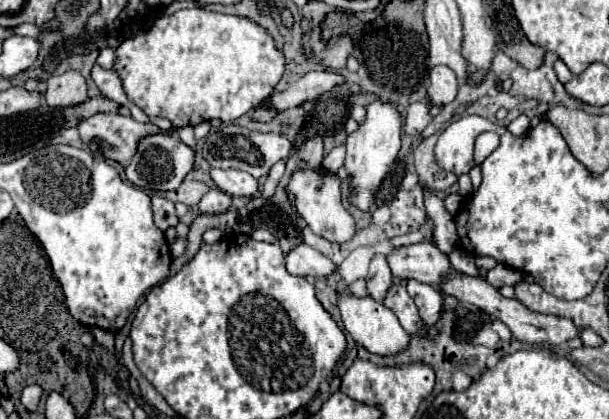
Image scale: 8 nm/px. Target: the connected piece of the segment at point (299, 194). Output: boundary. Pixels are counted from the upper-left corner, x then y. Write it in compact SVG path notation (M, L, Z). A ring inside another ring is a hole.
M296 170L290 178L288 184L288 192L296 196L296 210L298 214L306 220L306 224L310 226L310 230L330 242L342 244L348 242L356 228L354 228L354 218L346 212L346 208L342 206L342 198L340 198L340 178L336 174L322 174L320 170Z

